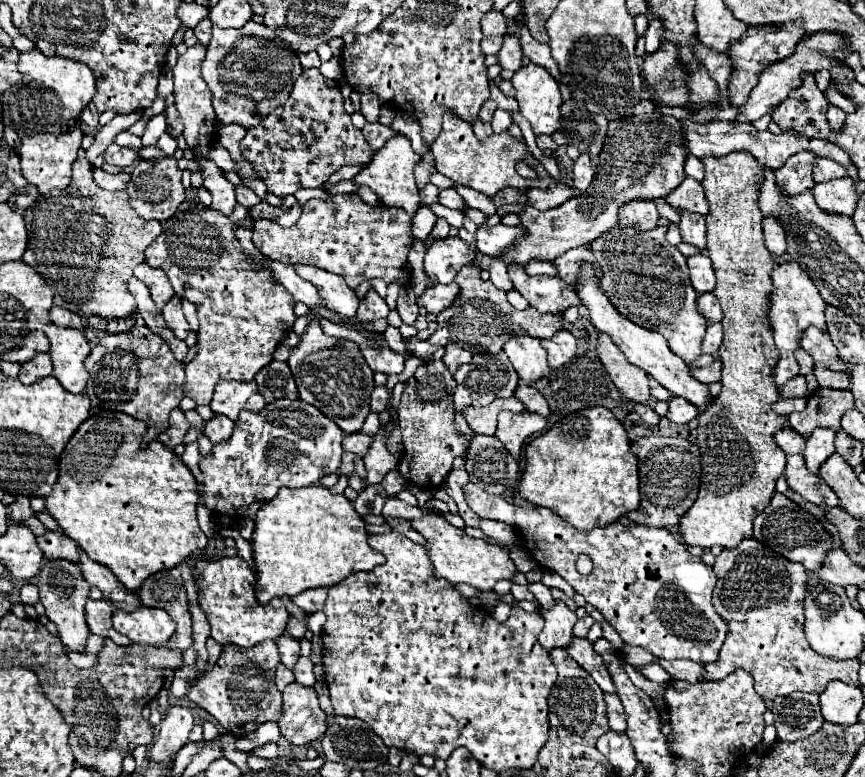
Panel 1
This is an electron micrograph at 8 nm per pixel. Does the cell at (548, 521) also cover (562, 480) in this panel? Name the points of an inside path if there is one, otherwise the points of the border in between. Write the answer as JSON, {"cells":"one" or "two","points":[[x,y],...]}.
{"cells":"two","points":[[534,506],[553,510],[576,530],[581,531],[605,528],[618,521]]}

